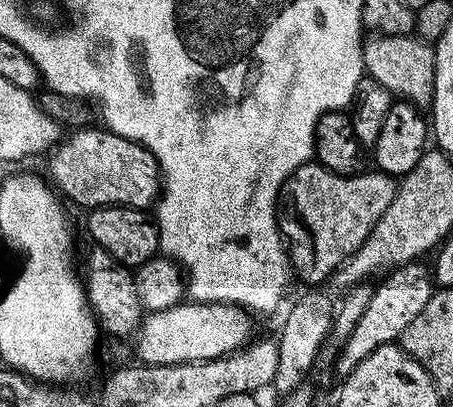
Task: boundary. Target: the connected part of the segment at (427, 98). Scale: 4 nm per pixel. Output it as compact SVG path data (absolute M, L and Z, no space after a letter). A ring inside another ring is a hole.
M373 34L362 44L364 70L367 76L378 80L395 98L411 102L417 108L427 108L432 101L436 52L429 43L408 34L406 36L382 36Z

